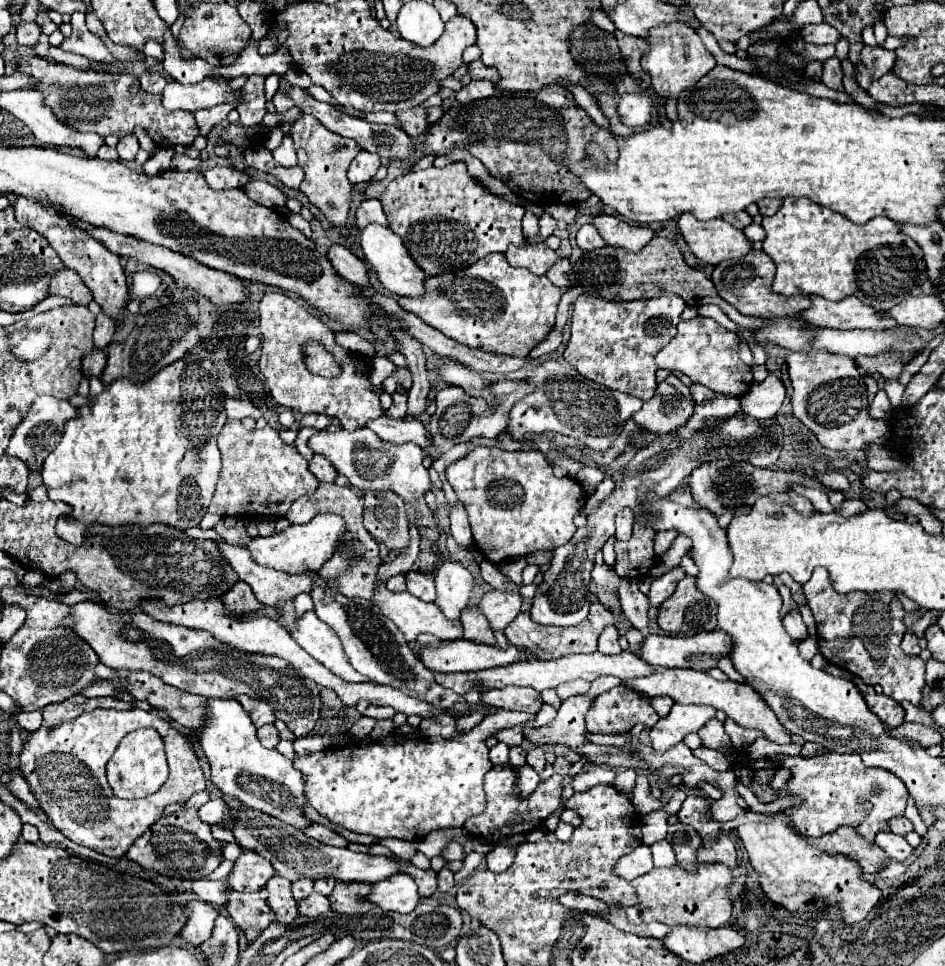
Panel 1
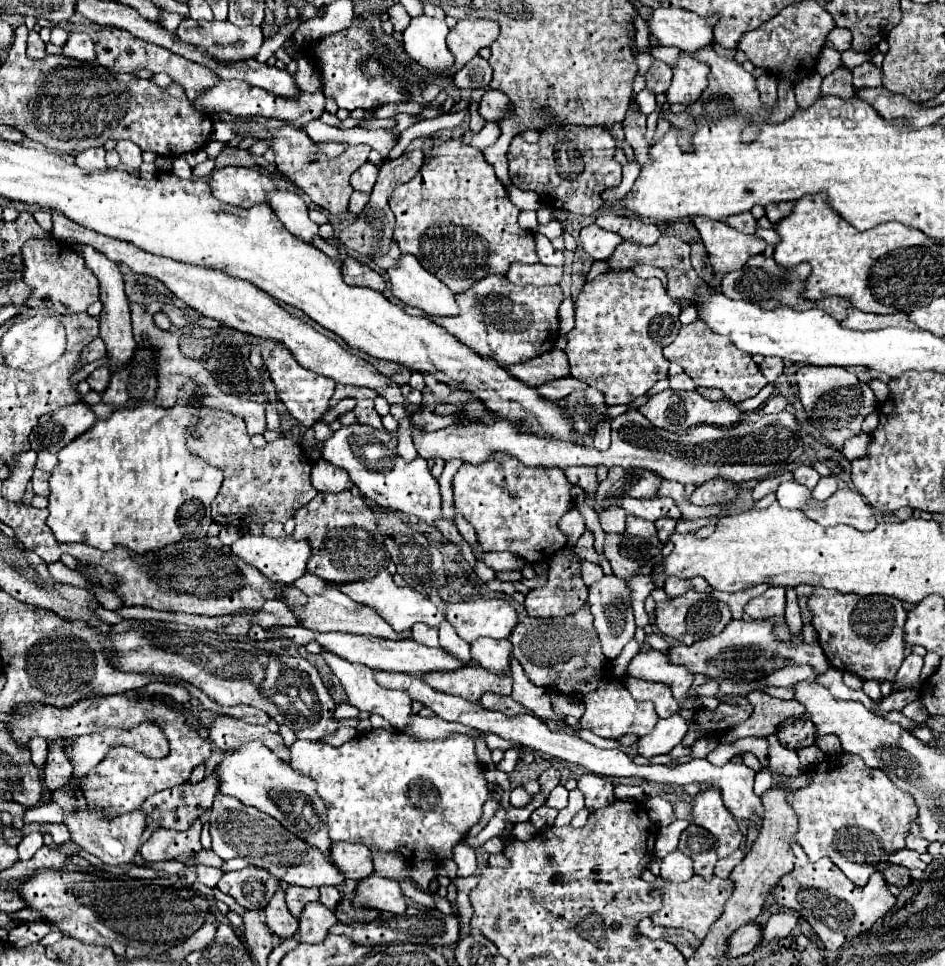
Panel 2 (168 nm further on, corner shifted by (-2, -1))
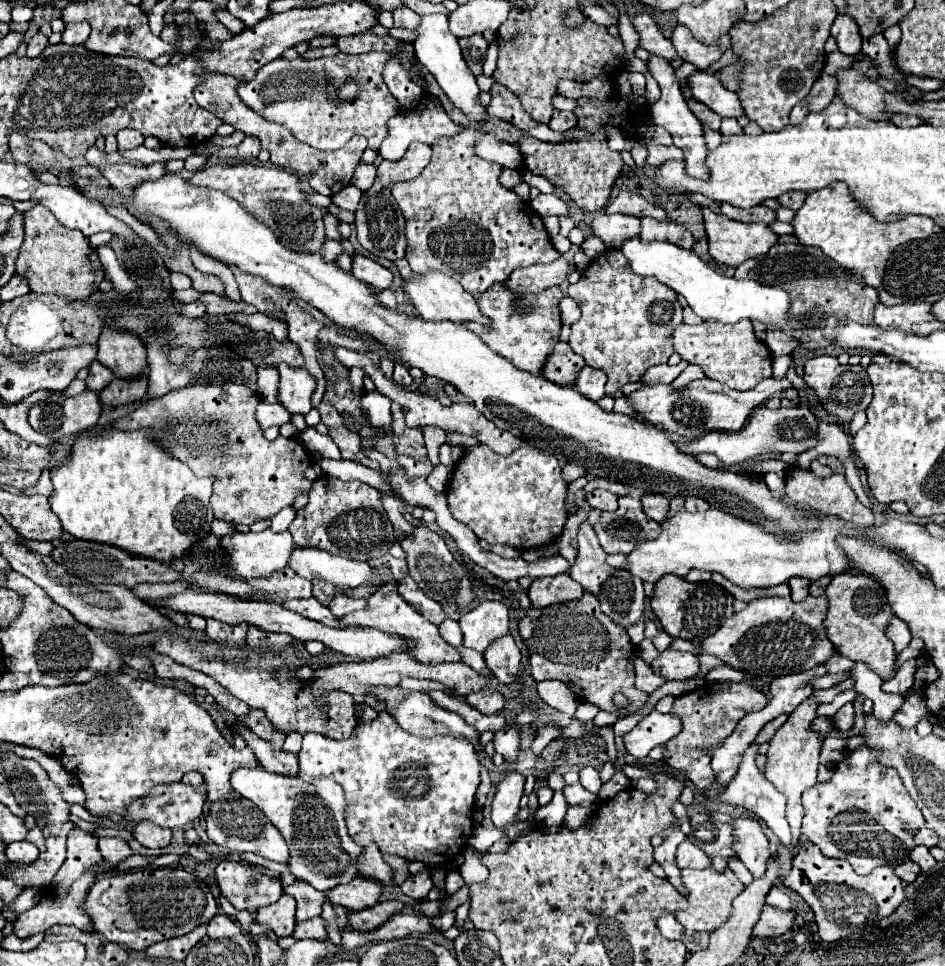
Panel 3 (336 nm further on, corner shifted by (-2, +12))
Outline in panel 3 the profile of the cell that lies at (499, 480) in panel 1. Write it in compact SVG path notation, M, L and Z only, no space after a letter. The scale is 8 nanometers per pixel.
M479 444L467 448L463 458L453 466L447 502L453 518L469 526L477 538L489 544L529 550L559 538L569 518L563 502L565 490L567 484L561 478L561 466L555 456L527 444L527 448L521 446L515 454L503 458Z

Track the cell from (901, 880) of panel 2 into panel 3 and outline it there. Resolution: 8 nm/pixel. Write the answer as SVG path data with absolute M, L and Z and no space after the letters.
M911 860L895 866L895 874L897 874L903 882L907 882L907 884L911 884L911 882L919 876L919 872L921 872L921 868L919 868L915 862L911 862Z

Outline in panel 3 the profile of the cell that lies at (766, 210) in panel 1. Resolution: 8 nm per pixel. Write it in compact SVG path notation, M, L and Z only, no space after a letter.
M787 192L787 194L779 196L779 202L781 202L781 206L785 206L785 208L799 210L799 208L803 206L805 198L807 198L807 194L805 194L805 192Z

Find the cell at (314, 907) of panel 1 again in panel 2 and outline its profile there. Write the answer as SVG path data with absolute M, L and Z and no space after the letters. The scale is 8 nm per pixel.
M315 901L315 903L307 903L301 917L299 917L299 937L305 943L319 943L327 937L327 931L331 925L337 923L335 913L325 907L323 903Z

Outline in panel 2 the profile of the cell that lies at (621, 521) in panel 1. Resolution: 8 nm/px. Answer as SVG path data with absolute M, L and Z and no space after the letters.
M609 507L607 511L601 513L601 527L605 533L617 533L617 535L623 535L625 533L625 509L623 507Z

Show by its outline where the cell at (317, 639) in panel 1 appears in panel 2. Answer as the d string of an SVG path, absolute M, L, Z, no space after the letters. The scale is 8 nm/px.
M321 649L321 657L325 659L325 663L331 667L331 671L339 677L343 689L347 691L349 703L353 707L357 707L359 711L367 711L367 713L379 713L381 717L385 717L395 729L403 729L409 723L409 715L411 715L411 699L407 693L403 691L393 691L393 689L385 689L383 685L379 685L373 679L373 671L361 663L351 663L343 657L337 657L325 649Z

